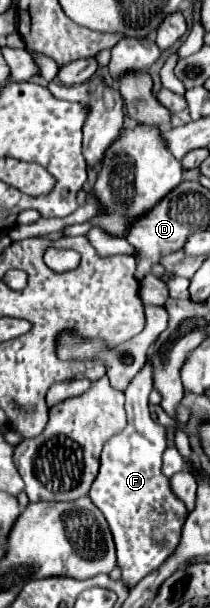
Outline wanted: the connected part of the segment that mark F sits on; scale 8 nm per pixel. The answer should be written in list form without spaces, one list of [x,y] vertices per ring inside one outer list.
[[[146,365],[134,381],[126,389],[126,415],[128,415],[128,427],[114,435],[102,449],[102,461],[100,461],[100,471],[92,483],[92,489],[88,497],[92,503],[104,513],[110,531],[114,535],[116,551],[118,551],[118,565],[122,569],[122,581],[128,587],[134,587],[142,577],[158,569],[176,549],[180,541],[180,531],[184,525],[184,519],[188,515],[186,507],[182,501],[178,501],[170,489],[168,479],[162,475],[160,465],[162,465],[162,453],[166,449],[166,429],[152,421],[150,411],[148,411],[148,395],[152,391],[152,369]]]

